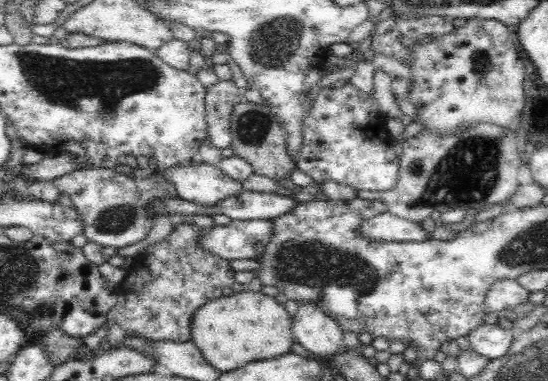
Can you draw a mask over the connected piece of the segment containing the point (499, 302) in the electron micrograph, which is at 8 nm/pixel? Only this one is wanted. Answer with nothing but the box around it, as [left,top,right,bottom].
[484,279,531,312]

